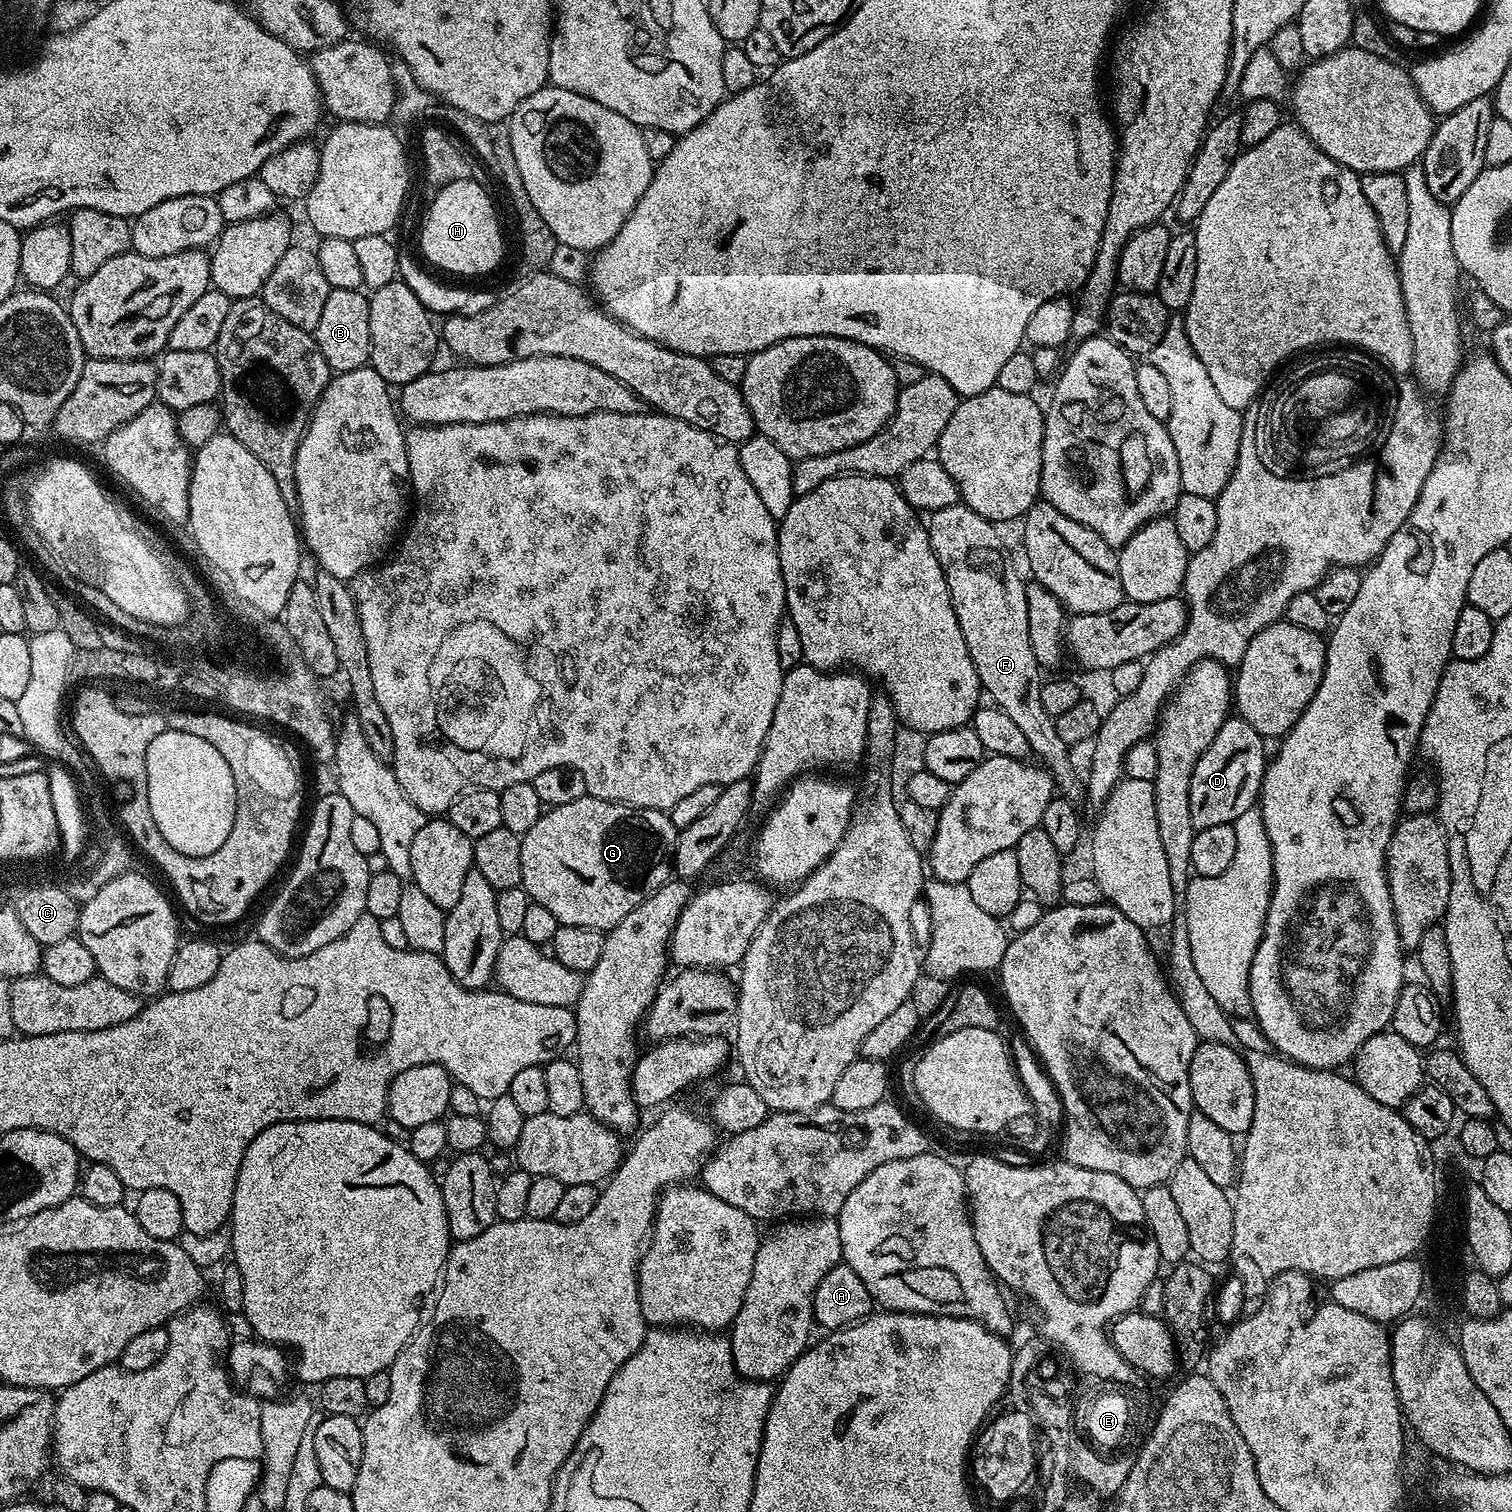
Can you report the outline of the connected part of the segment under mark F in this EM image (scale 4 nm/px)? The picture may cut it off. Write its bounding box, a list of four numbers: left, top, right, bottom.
[926,502,1086,805]

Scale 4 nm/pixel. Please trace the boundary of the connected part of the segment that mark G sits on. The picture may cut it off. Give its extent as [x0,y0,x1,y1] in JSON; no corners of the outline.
[520,794,678,934]

